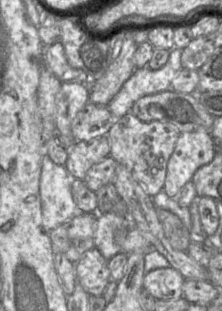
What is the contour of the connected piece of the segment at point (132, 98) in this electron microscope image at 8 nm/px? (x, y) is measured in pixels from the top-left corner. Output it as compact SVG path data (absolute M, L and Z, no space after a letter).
M170 49L169 59L160 69L152 70L148 66L135 69L108 104L116 121L131 112L132 105L139 98L170 88L173 78L182 69L181 53L182 49Z

